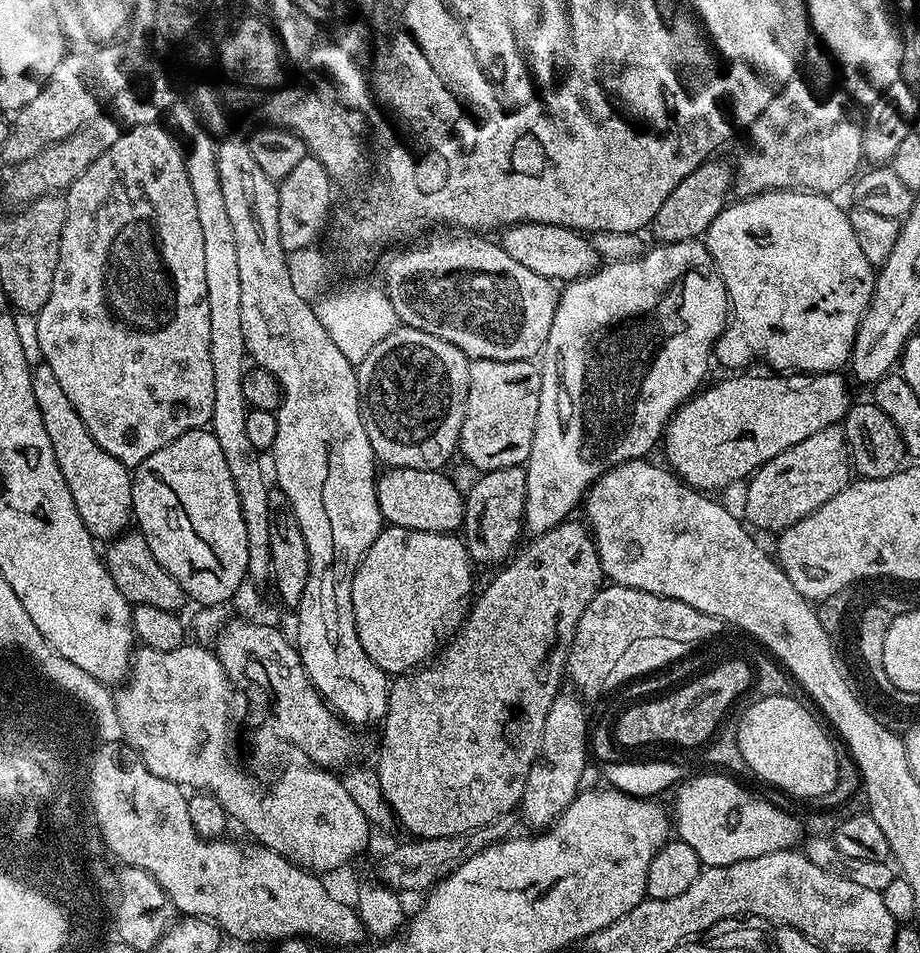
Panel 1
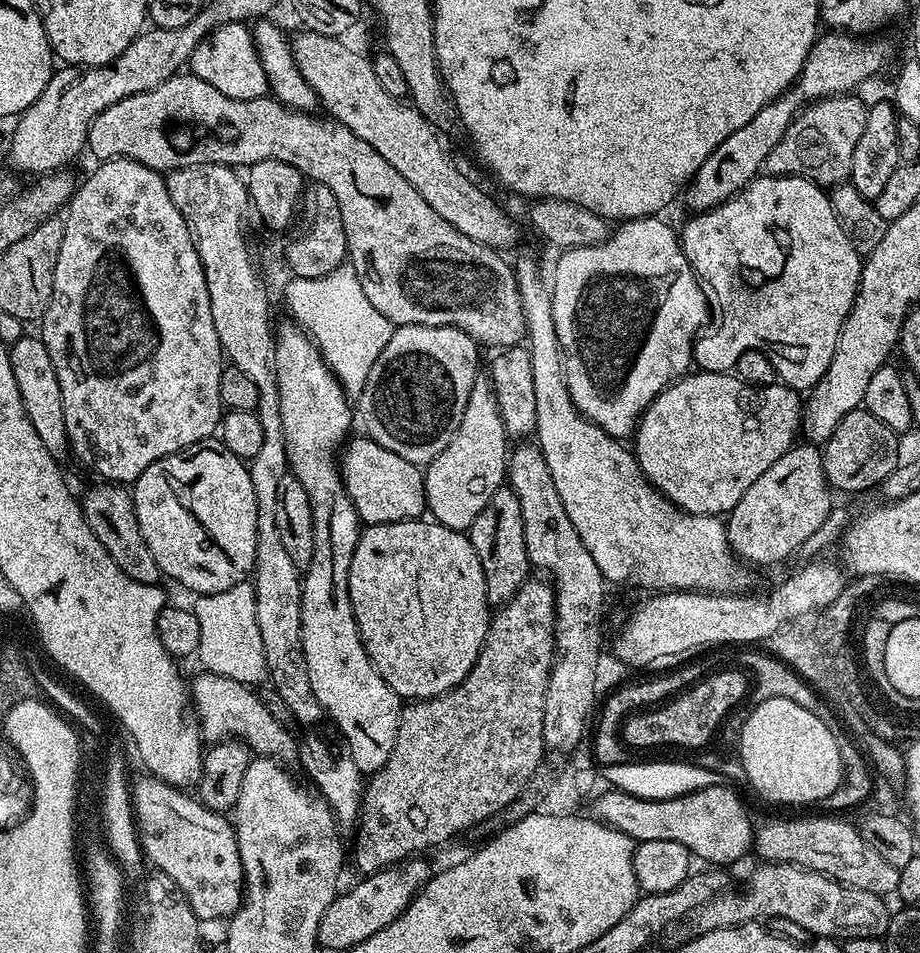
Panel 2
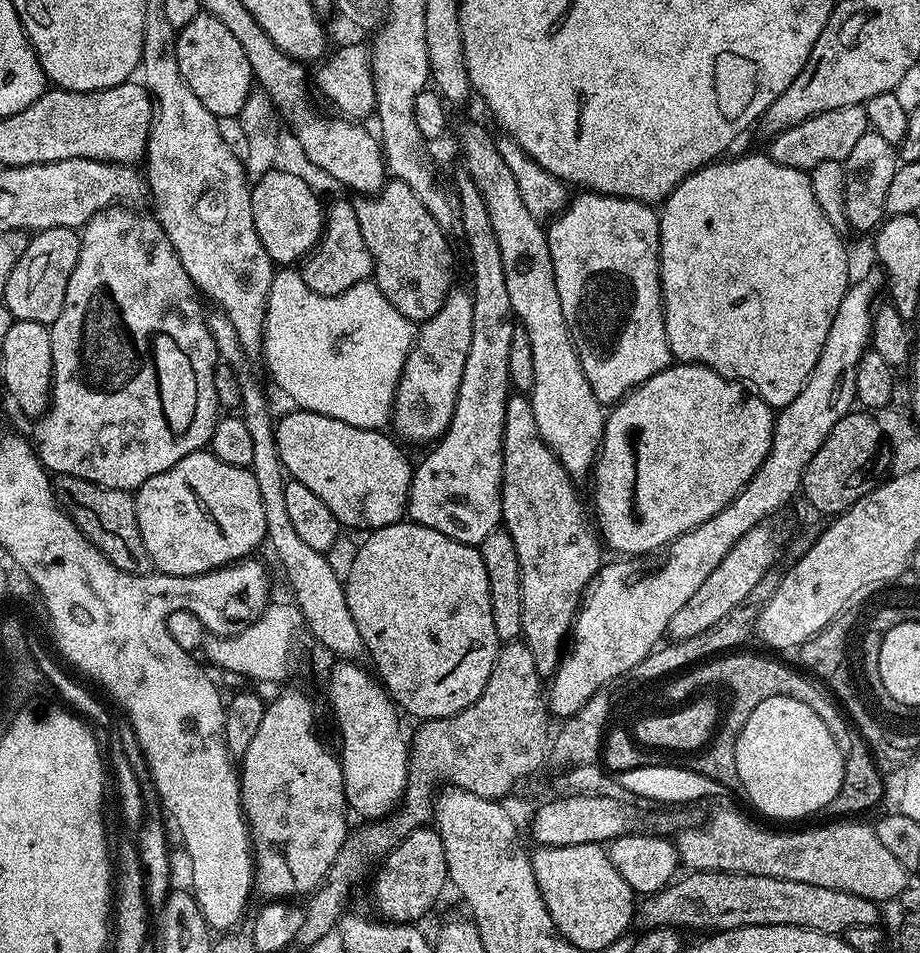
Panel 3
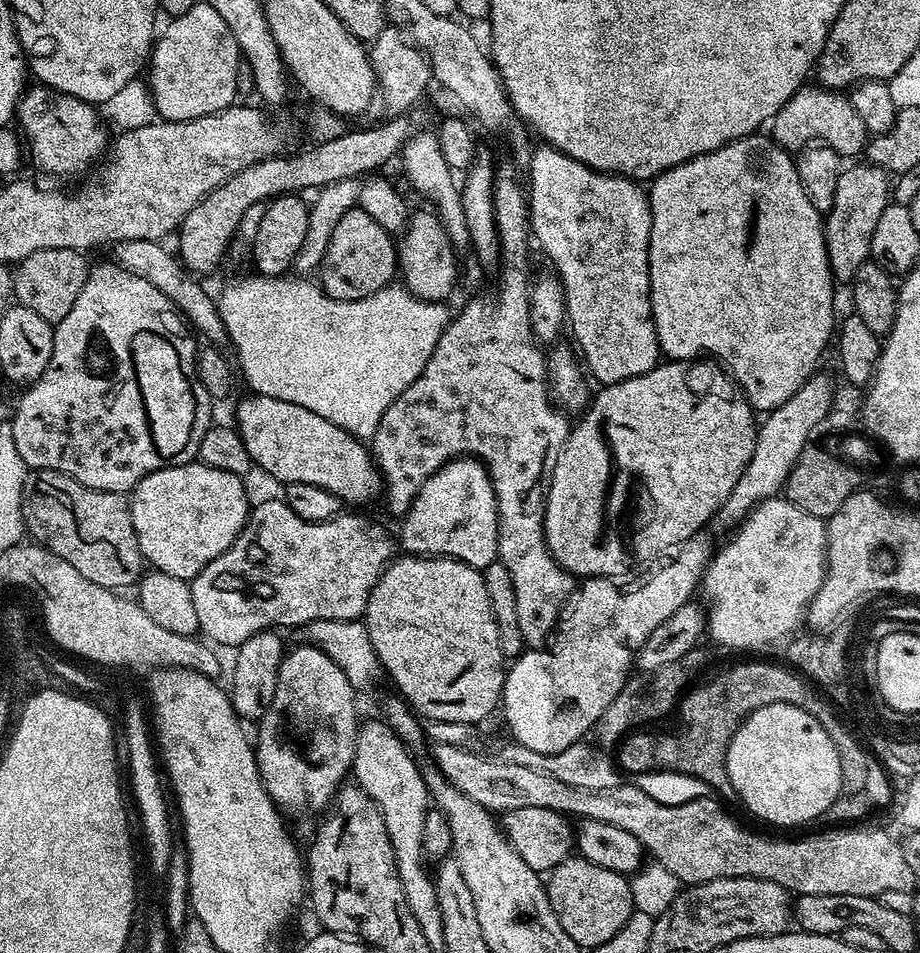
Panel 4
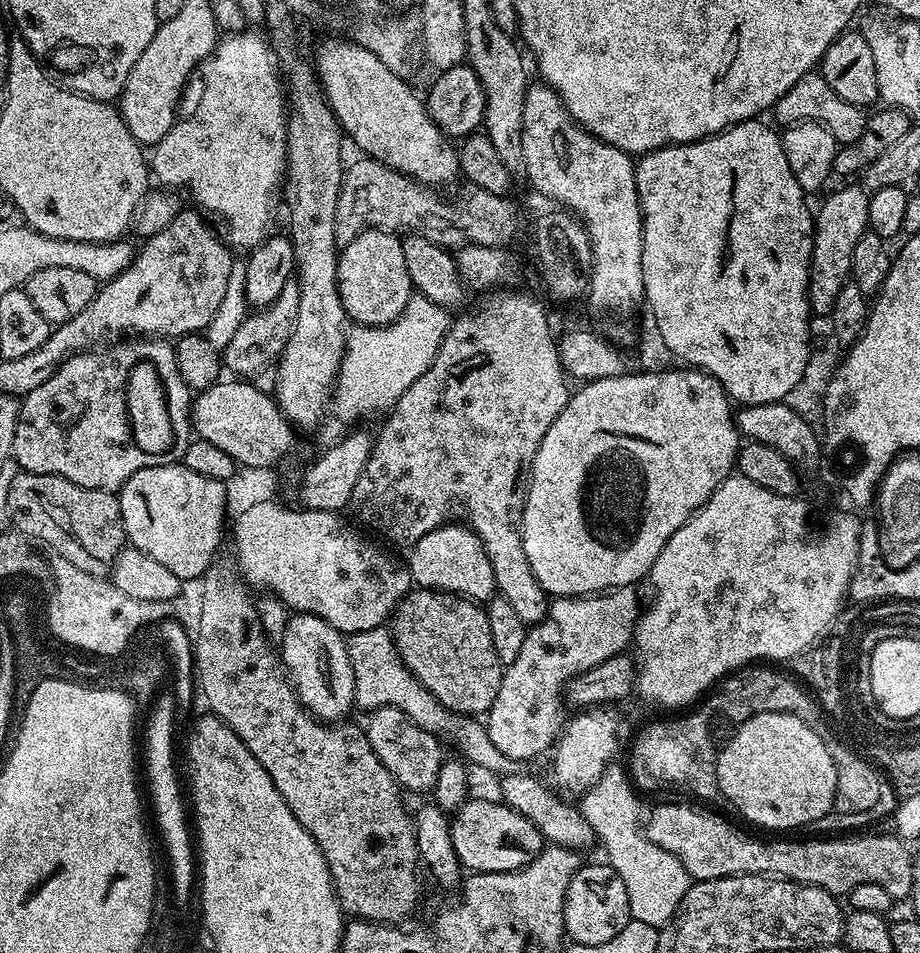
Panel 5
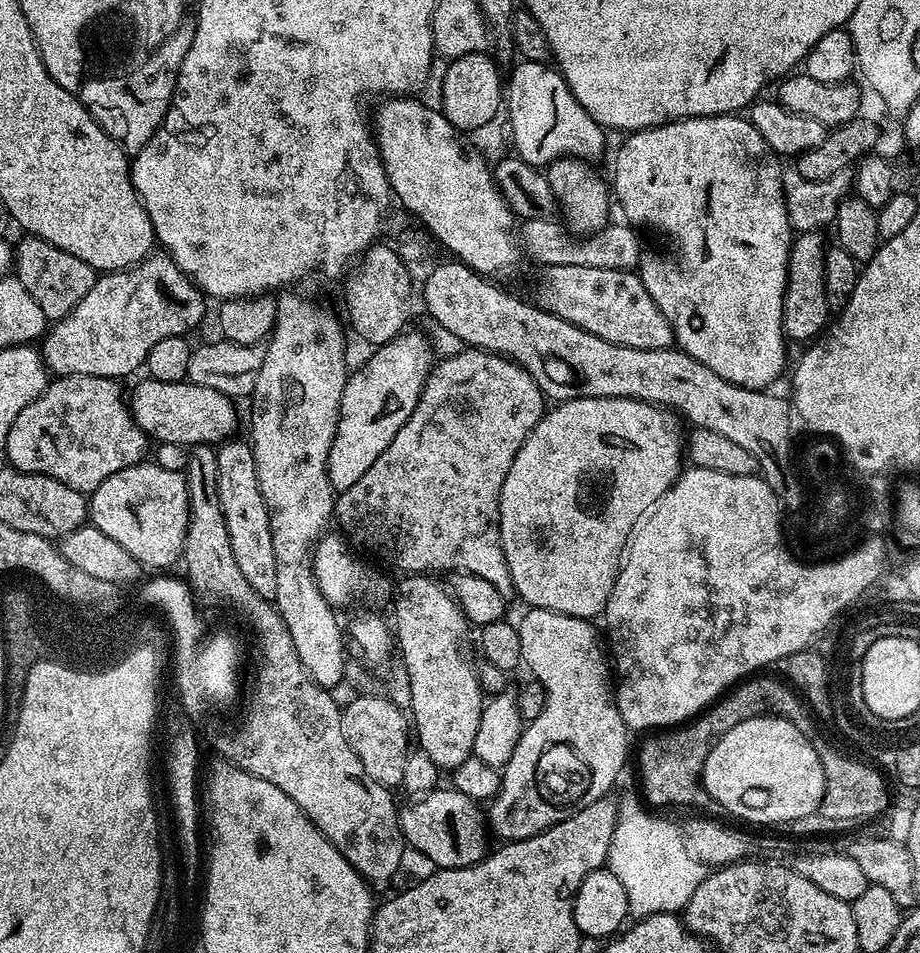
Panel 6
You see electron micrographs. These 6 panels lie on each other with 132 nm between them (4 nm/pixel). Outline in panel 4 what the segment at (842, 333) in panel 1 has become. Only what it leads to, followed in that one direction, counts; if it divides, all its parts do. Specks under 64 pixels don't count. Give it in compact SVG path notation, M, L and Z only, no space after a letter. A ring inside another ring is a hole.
M753 134L732 140L726 146L714 149L713 152L707 152L698 158L687 160L666 170L661 176L651 181L647 189L648 205L652 215L648 269L650 270L652 317L661 353L669 361L691 360L701 354L715 358L742 389L753 409L757 413L767 414L778 406L782 406L782 402L794 398L794 394L798 394L800 387L817 371L816 363L819 362L828 339L830 339L829 344L833 339L834 329L838 324L838 315L836 316L835 312L836 292L832 289L834 277L826 254L822 214L814 210L814 202L810 202L810 198L806 198L806 190L802 190L795 159L777 146L775 140L767 135L764 135L765 137L760 135Z

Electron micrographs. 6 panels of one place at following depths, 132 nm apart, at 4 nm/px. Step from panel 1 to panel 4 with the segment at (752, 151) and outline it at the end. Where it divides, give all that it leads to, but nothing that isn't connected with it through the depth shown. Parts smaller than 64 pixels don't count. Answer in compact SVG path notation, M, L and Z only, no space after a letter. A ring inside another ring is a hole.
M801 86L794 95L778 110L778 114L770 121L771 139L777 146L789 154L799 153L801 148L810 144L825 144L835 150L841 158L856 158L868 146L870 134L866 130L866 122L854 111L843 91L819 86Z

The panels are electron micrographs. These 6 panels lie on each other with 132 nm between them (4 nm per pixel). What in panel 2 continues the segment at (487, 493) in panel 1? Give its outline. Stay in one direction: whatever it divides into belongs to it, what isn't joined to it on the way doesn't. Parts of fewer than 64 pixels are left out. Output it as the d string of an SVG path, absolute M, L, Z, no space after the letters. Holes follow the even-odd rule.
M502 486L496 491L494 498L486 502L482 514L478 514L478 518L474 518L474 522L466 529L466 535L482 562L489 605L508 604L530 576L526 534L522 526L522 506L518 504L518 498L512 493L511 487Z

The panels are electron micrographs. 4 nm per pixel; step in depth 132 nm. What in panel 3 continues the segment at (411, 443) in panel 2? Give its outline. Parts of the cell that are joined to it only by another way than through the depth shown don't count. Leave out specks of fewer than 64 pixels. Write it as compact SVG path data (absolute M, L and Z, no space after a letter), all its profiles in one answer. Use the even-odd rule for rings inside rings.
M460 286L453 287L448 293L434 318L419 325L400 381L396 383L396 397L392 400L390 428L393 428L391 431L401 441L413 440L416 444L427 445L439 440L450 426L454 406L458 402L458 386L462 386L466 354L470 354L470 334L473 327L472 293L465 289L463 292Z

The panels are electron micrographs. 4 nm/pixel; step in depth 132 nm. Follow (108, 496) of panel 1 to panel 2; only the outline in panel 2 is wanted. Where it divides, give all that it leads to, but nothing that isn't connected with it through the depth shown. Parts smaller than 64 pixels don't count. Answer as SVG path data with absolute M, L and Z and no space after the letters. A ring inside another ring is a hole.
M26 334L18 338L8 349L10 368L14 370L14 382L18 382L18 394L22 394L22 406L26 406L26 418L30 418L42 446L50 450L55 460L63 461L69 455L66 418L62 406L62 386L58 386L58 370L54 370L54 361L50 359L50 350L46 350L39 335Z

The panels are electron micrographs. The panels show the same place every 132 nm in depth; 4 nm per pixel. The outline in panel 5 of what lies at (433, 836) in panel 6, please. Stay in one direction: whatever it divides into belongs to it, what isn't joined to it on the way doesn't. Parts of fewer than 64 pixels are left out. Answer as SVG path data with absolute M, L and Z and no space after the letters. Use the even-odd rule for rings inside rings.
M499 799L465 800L450 820L452 842L461 865L473 872L513 872L532 861L546 847L544 835L518 810Z

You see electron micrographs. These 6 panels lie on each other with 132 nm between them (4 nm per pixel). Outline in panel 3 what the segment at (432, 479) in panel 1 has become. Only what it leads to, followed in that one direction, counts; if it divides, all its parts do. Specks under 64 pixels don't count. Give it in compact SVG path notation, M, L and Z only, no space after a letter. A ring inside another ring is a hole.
M291 411L274 424L278 458L291 479L318 494L345 529L371 530L405 519L414 464L391 435L383 436L383 431L374 428L350 426L350 422L326 418L326 414Z

